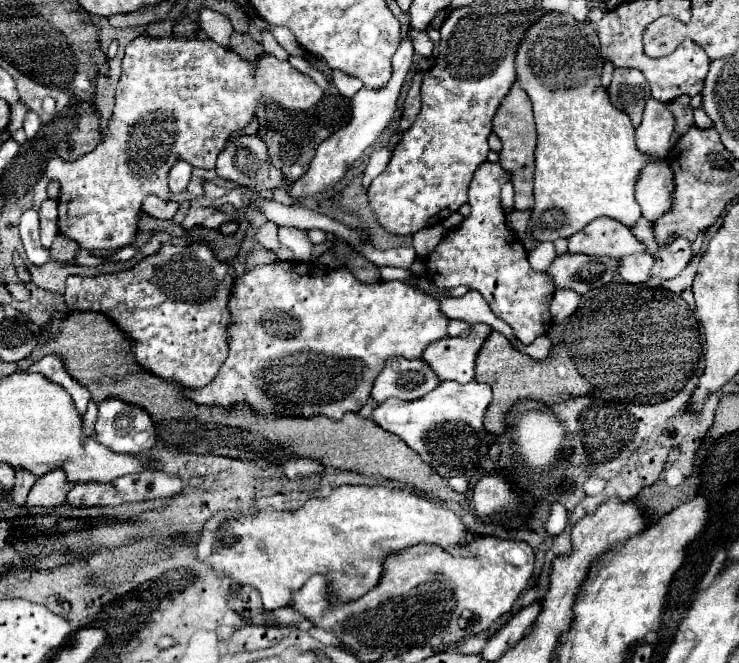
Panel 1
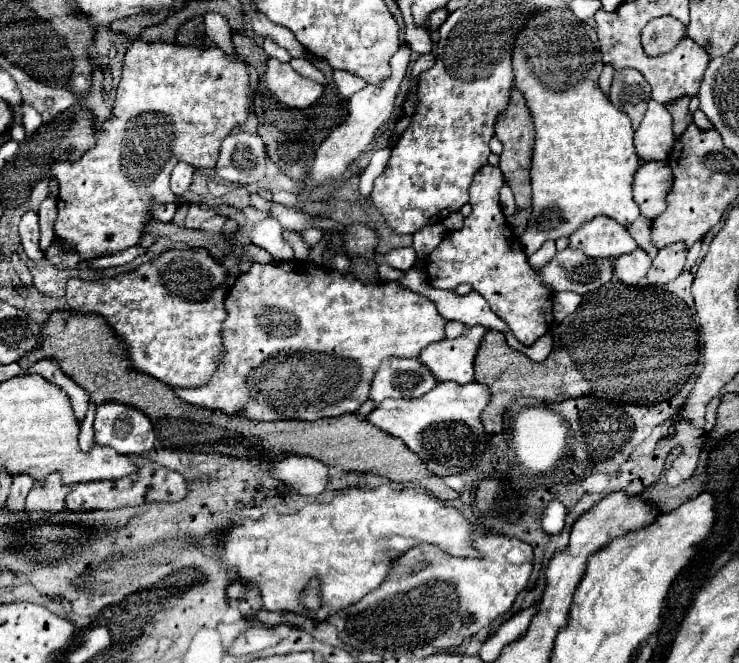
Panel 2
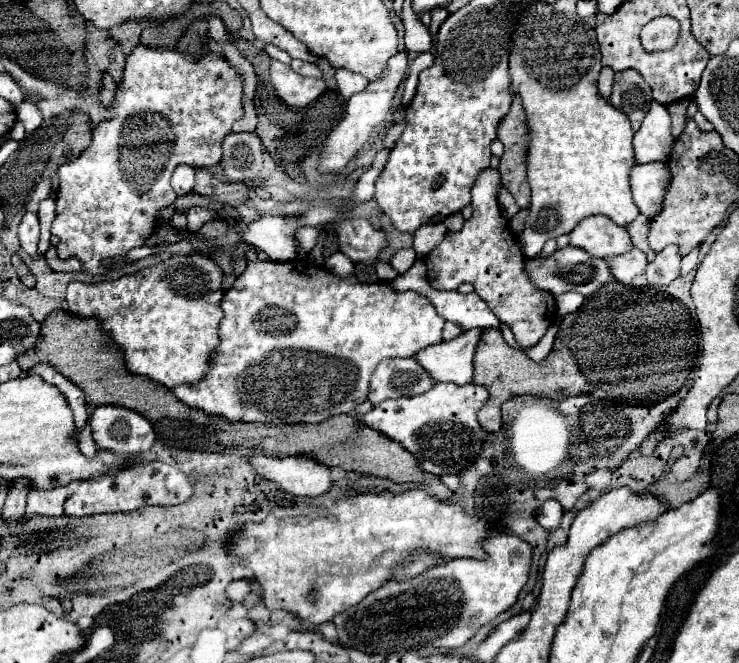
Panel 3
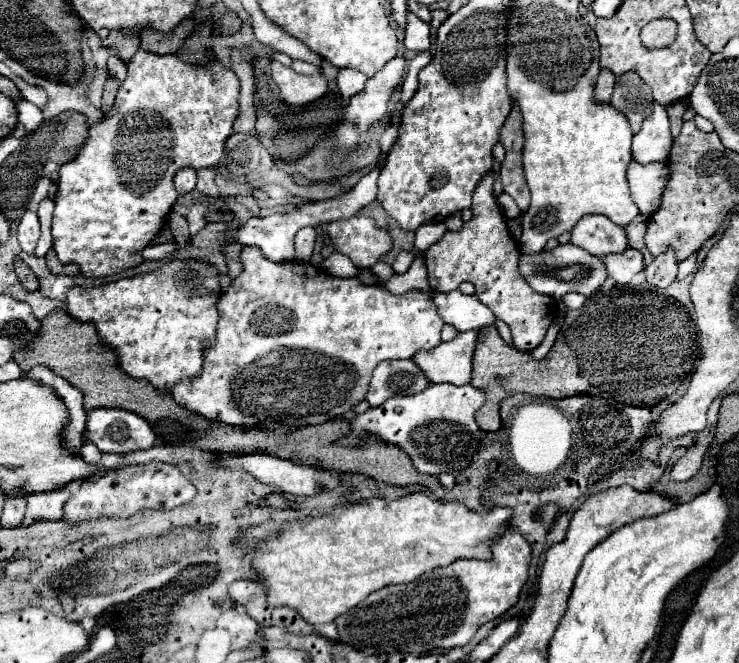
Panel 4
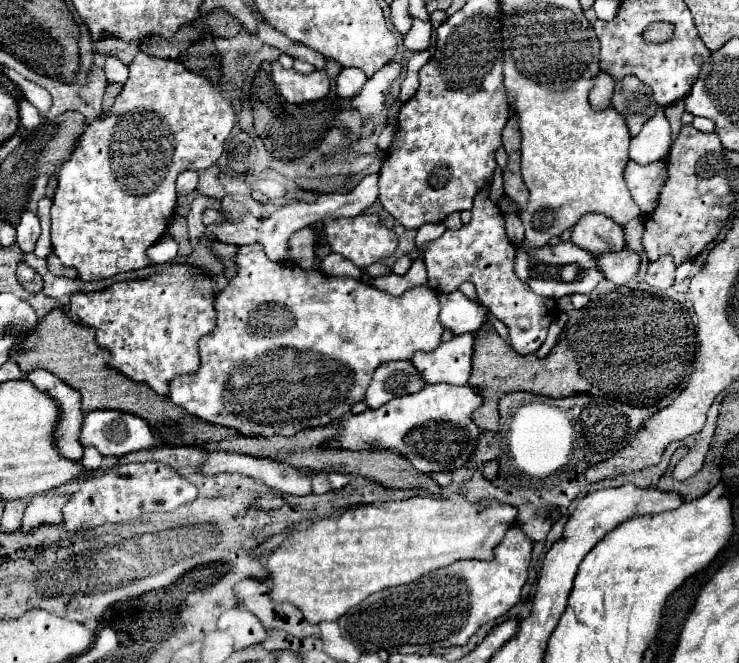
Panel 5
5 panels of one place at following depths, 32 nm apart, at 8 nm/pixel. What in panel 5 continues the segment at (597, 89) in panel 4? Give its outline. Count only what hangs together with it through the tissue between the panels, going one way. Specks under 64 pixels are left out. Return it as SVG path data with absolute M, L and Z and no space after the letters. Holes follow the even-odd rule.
M600 72L596 76L596 82L594 82L594 86L590 90L590 96L588 96L590 106L594 110L606 110L606 108L610 108L610 98L612 98L612 92L614 92L614 84L616 82L606 72Z

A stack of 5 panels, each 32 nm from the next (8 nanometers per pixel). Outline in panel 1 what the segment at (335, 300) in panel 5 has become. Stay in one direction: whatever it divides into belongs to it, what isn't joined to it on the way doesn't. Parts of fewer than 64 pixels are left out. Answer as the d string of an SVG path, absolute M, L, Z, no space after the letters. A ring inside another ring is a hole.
M272 262L266 266L256 266L250 272L246 272L244 276L240 276L234 284L232 296L228 300L228 310L230 310L230 324L226 330L226 338L228 338L228 356L224 360L224 364L220 366L218 374L214 376L214 380L198 390L182 390L182 396L192 400L194 404L204 404L204 406L224 406L224 408L234 408L236 404L246 404L250 408L252 414L258 416L300 416L300 418L314 418L318 414L340 420L342 414L346 412L358 412L364 402L370 398L370 390L374 384L374 378L378 376L378 372L382 370L384 362L388 358L400 356L400 358L420 358L420 354L424 352L424 348L440 338L446 336L446 326L448 320L442 316L440 306L434 298L422 294L420 290L410 288L404 282L374 282L374 284L364 284L360 280L356 280L348 270L340 268L340 270L318 270L314 264L306 264L306 262Z

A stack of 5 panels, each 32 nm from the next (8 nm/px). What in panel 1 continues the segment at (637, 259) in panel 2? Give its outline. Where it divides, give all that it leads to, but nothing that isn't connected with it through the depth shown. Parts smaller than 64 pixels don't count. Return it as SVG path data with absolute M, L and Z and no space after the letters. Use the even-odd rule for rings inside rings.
M638 252L632 256L622 256L618 260L620 268L618 274L628 284L644 284L650 280L650 268L654 264L654 258L648 252Z

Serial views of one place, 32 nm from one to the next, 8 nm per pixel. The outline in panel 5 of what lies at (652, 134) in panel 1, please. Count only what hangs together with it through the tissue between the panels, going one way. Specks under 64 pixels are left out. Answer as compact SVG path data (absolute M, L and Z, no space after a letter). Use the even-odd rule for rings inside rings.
M660 106L656 116L650 118L642 132L630 142L630 160L638 164L650 164L662 160L670 148L670 124L664 116L664 108Z

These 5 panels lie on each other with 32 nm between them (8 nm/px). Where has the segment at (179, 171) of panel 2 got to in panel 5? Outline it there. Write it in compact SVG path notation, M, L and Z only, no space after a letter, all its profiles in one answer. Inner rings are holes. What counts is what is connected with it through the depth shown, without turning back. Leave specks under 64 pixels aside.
M192 170L182 172L182 174L178 176L178 180L176 180L176 192L178 192L180 196L186 196L186 194L194 192L196 186L198 186L198 174L192 172Z

